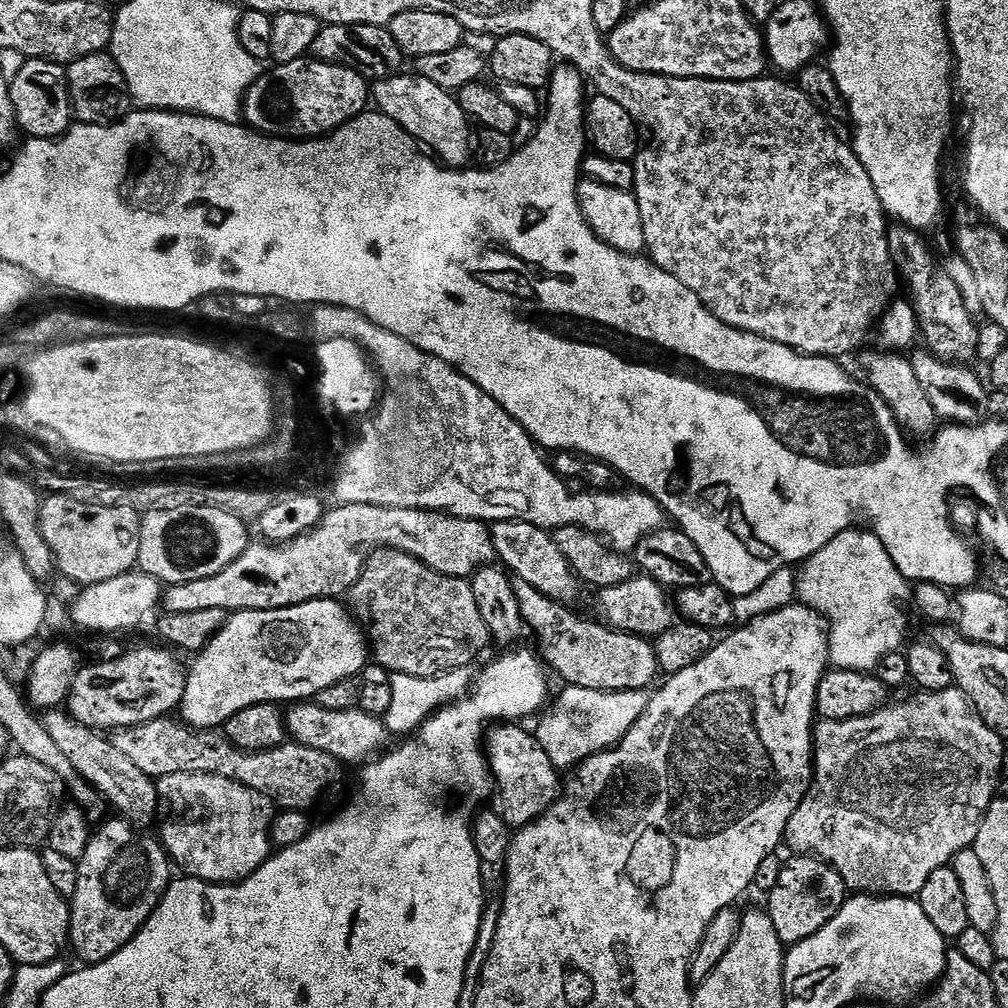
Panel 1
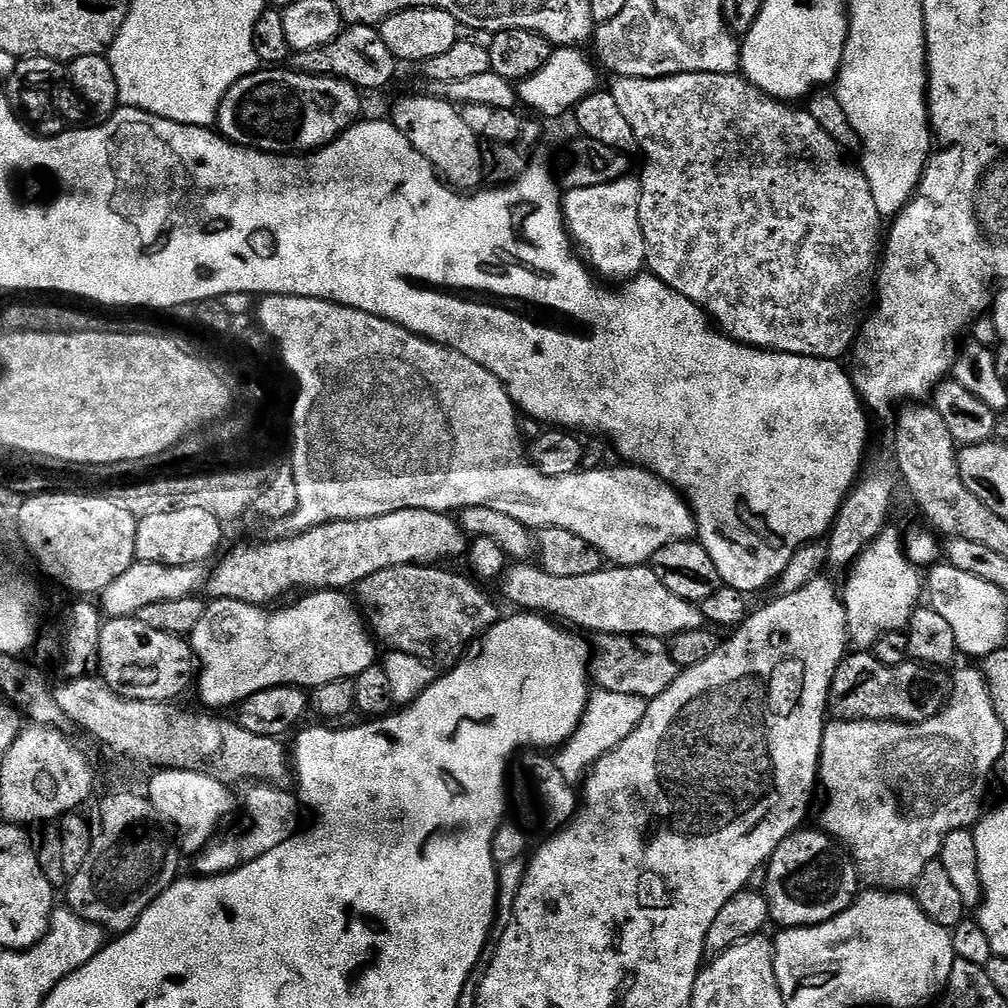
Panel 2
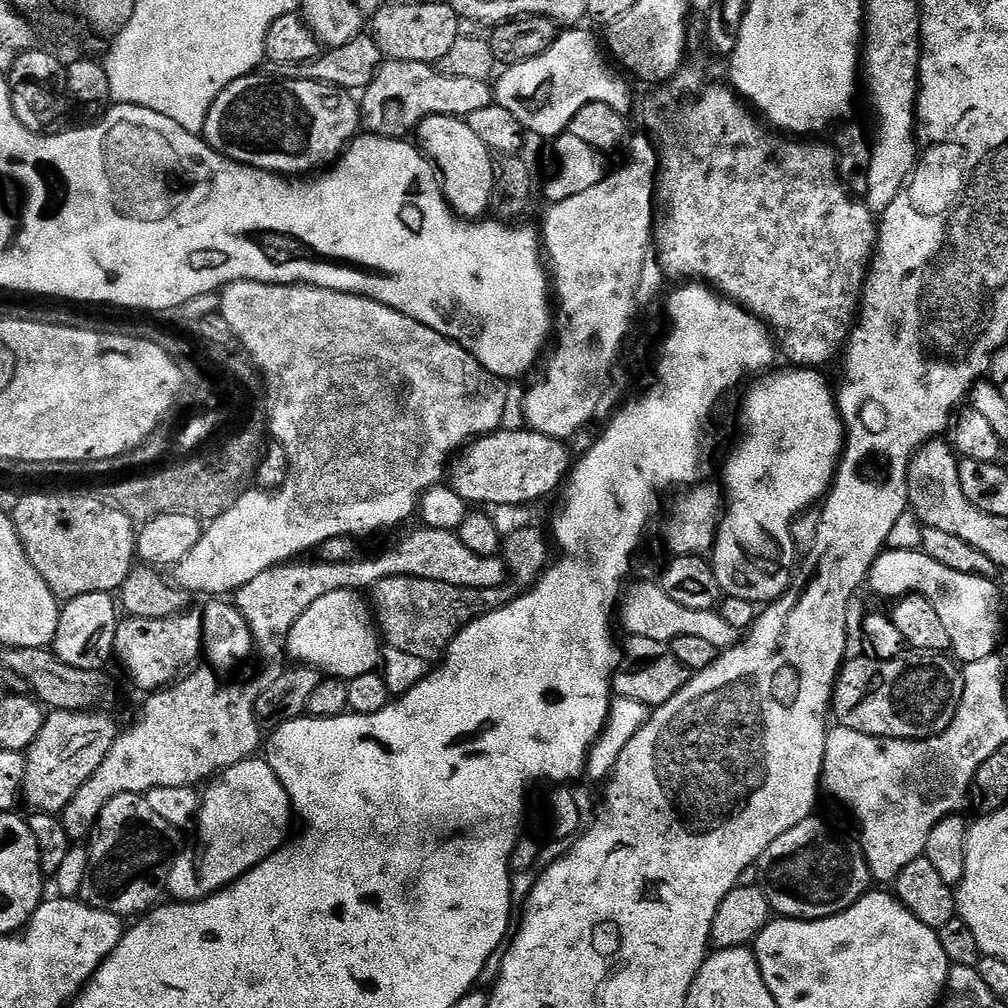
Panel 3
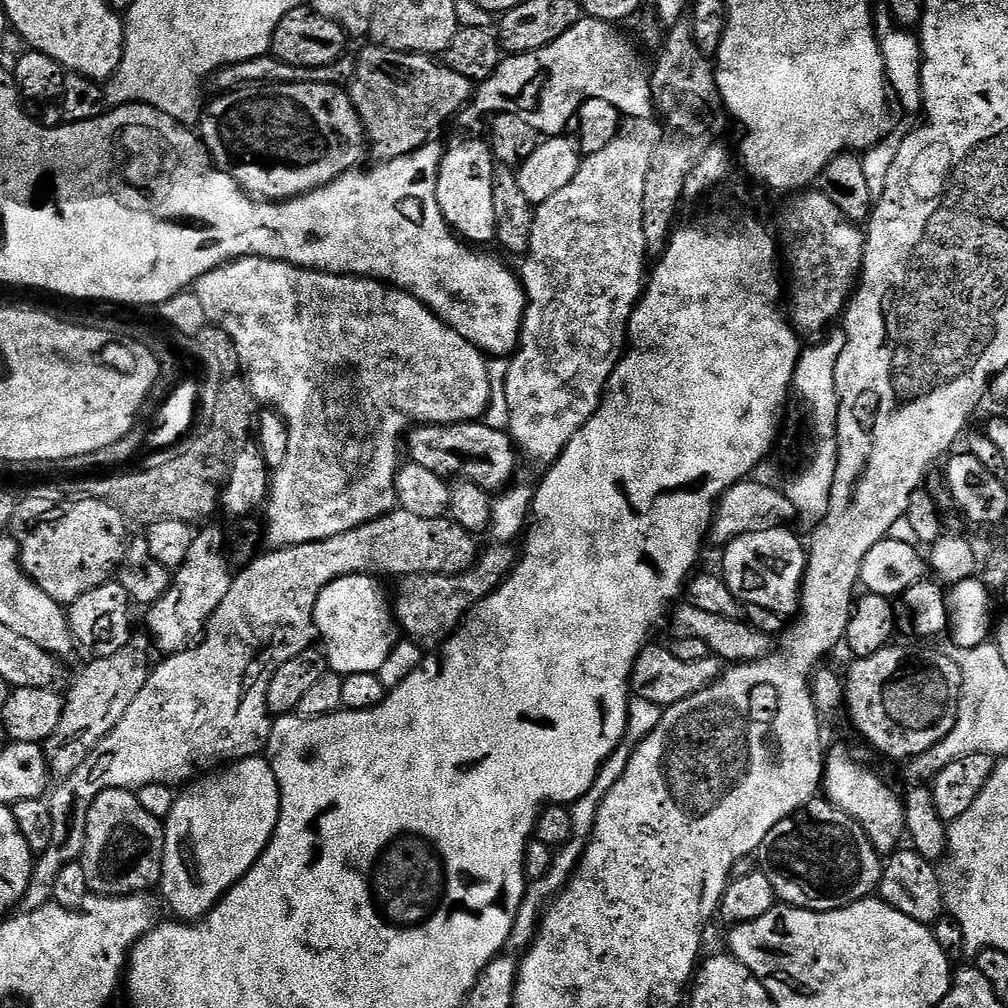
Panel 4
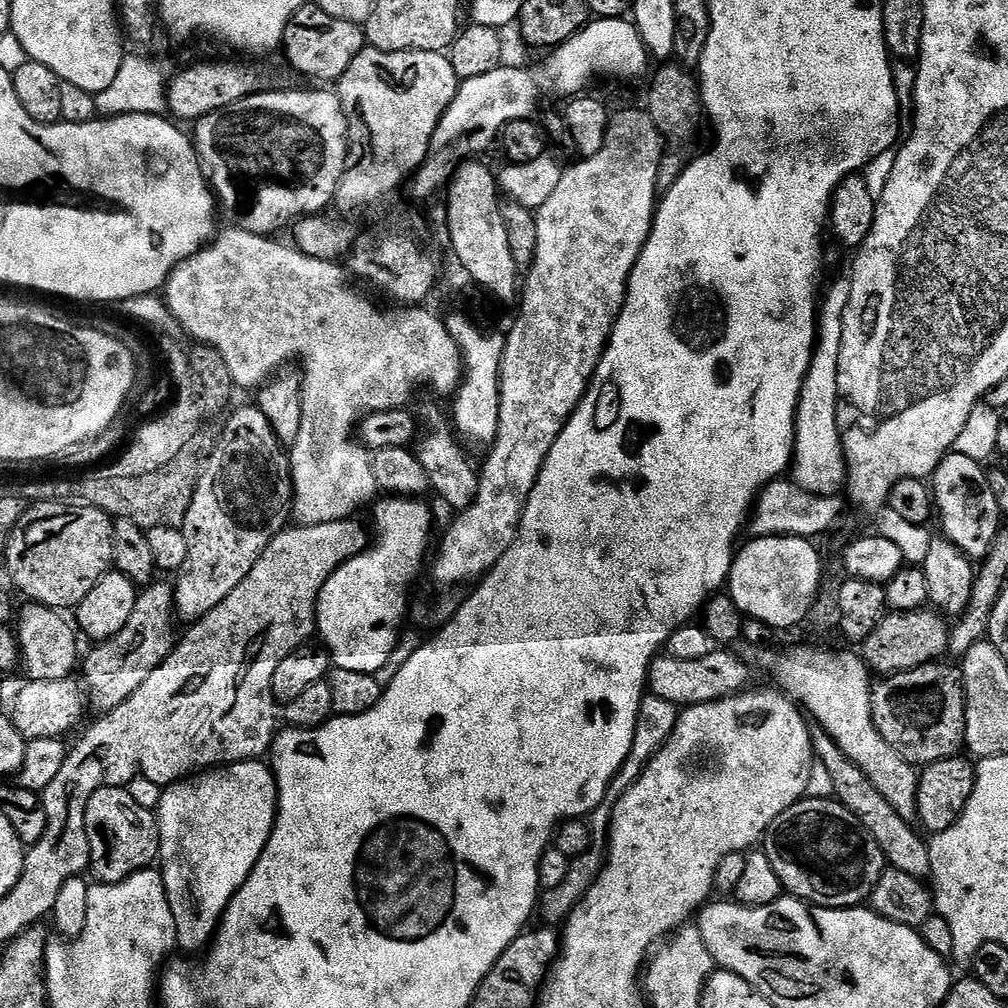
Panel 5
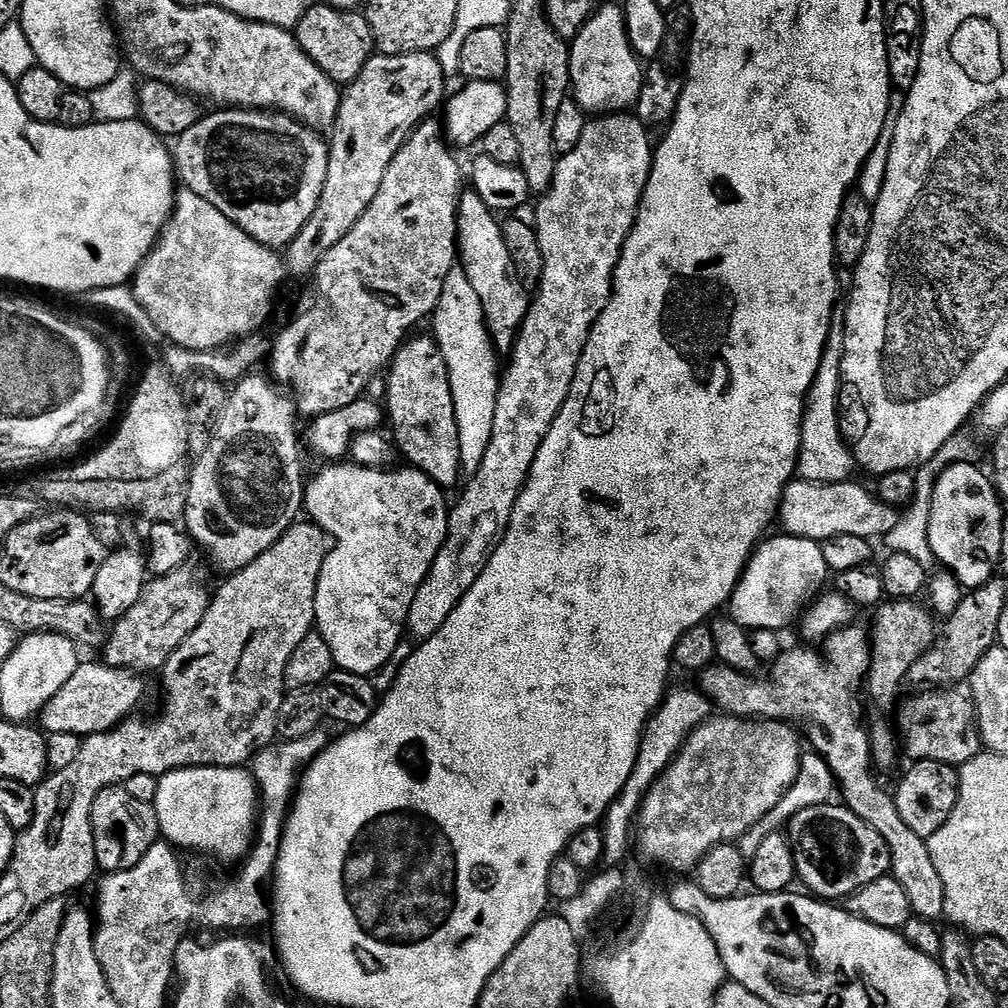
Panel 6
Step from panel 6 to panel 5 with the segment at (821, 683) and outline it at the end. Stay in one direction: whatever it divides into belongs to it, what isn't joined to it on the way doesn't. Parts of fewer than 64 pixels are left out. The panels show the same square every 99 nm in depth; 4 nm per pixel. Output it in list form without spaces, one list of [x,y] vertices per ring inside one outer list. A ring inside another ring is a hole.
[[[717,650],[714,654],[706,654],[706,658],[698,658],[698,662],[681,662],[679,658],[667,654],[657,656],[648,671],[651,695],[684,708],[738,695],[749,687],[748,679],[754,676],[754,672],[743,658],[730,651],[732,650]],[[813,727],[811,734],[815,759],[826,766],[831,780],[834,782],[835,799],[844,804],[846,810],[850,810],[850,814],[854,814],[854,818],[858,818],[858,822],[862,822],[862,826],[872,835],[874,842],[878,842],[885,861],[891,867],[902,870],[902,874],[921,878],[931,877],[929,841],[923,840],[912,829],[913,825],[904,820],[902,814],[898,814],[898,810],[894,810],[894,806],[890,806],[890,802],[886,802],[886,798],[882,798],[882,794],[878,794],[878,790],[874,790],[874,782],[870,782],[870,778],[866,778],[866,774],[862,774],[862,770],[858,770],[858,766],[846,758],[846,754],[842,752],[834,738],[824,728]]]

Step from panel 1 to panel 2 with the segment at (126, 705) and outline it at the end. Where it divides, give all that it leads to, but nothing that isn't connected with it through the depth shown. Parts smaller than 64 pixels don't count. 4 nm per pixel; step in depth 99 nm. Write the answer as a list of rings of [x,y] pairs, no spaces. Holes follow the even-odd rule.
[[[134,616],[108,618],[102,623],[98,675],[127,700],[166,704],[178,701],[191,684],[193,687],[198,676],[198,661],[191,643],[183,636],[153,630]]]

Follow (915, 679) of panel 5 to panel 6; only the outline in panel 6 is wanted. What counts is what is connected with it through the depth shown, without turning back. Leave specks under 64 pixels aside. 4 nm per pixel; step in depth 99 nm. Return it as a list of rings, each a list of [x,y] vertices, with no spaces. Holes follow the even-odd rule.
[[[959,683],[955,686],[937,687],[935,690],[920,690],[917,696],[912,696],[904,705],[898,708],[900,714],[900,728],[898,736],[902,741],[902,748],[908,751],[909,761],[937,760],[943,764],[959,766],[970,762],[976,756],[981,755],[982,741],[979,731],[973,730],[976,718],[976,703],[972,700],[972,689],[967,683]]]

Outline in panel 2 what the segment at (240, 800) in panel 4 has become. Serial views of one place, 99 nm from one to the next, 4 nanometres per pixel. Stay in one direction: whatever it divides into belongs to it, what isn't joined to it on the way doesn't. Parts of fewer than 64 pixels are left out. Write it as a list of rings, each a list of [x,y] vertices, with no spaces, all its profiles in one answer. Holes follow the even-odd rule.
[[[263,782],[251,783],[244,790],[244,796],[242,792],[242,810],[244,808],[250,820],[250,828],[238,834],[228,834],[224,837],[221,835],[213,839],[203,852],[197,853],[195,860],[199,875],[220,875],[224,872],[231,872],[233,869],[253,861],[254,858],[274,850],[275,847],[288,841],[299,831],[300,803],[291,791]]]

